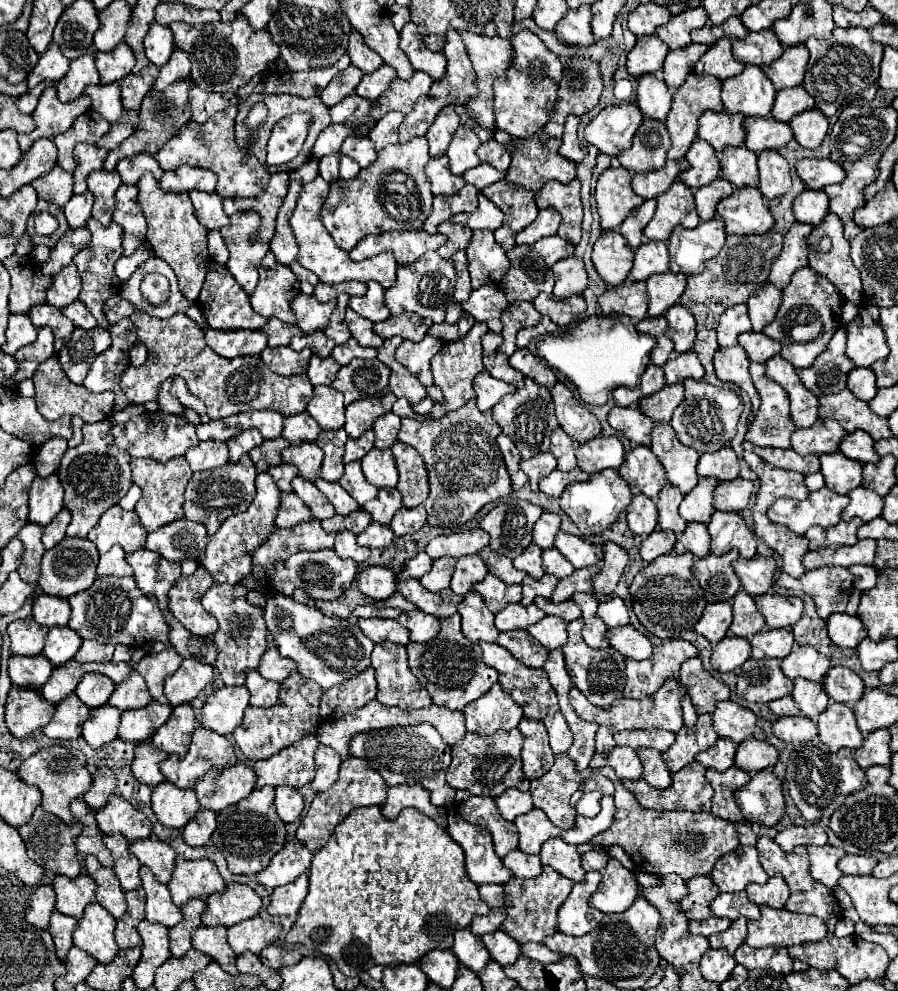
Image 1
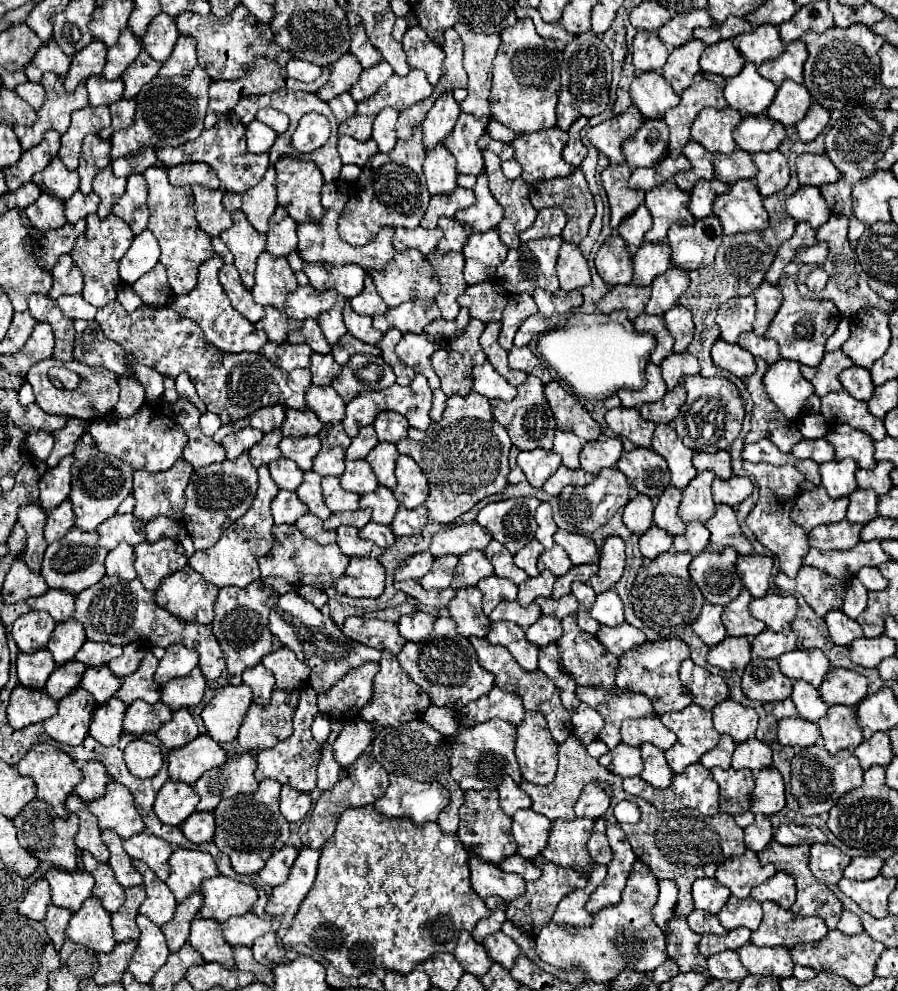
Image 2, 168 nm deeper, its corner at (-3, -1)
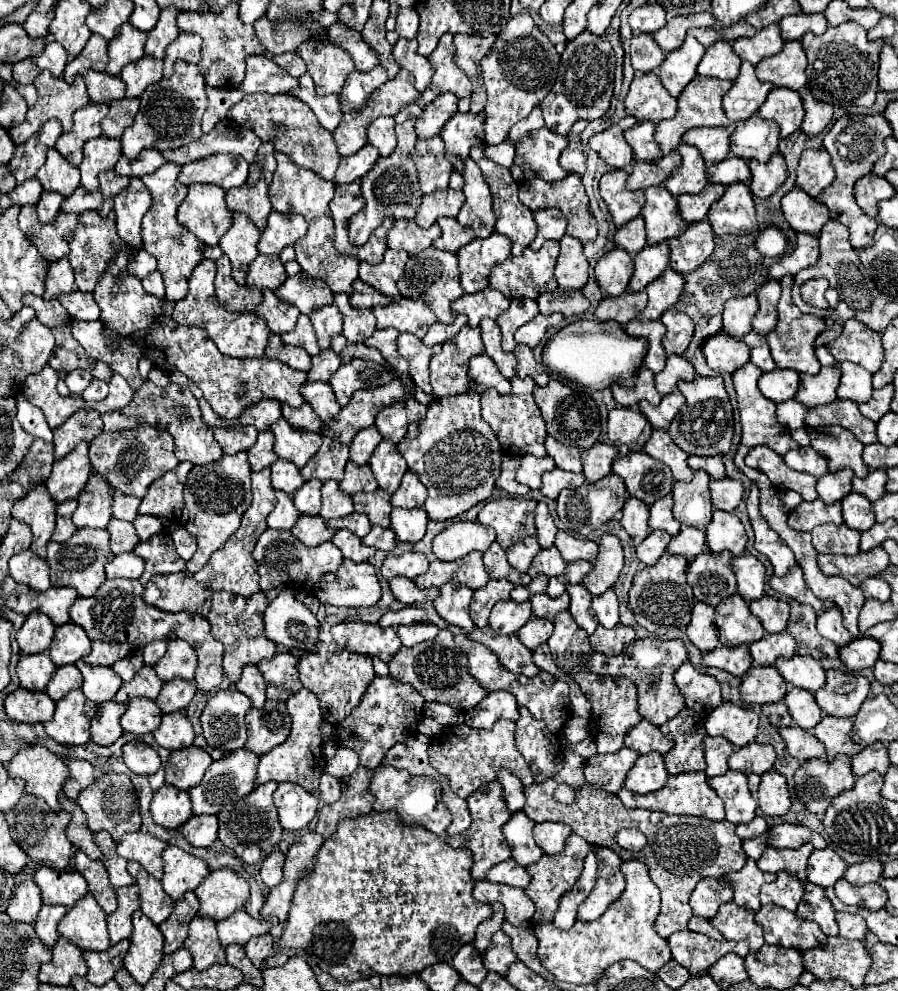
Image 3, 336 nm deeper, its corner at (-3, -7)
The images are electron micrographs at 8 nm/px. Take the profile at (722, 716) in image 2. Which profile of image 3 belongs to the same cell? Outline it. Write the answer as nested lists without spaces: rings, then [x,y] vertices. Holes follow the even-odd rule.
[[[722,703],[716,707],[708,721],[706,731],[710,737],[726,737],[736,747],[744,747],[756,739],[758,715],[748,707],[738,707],[734,703]]]

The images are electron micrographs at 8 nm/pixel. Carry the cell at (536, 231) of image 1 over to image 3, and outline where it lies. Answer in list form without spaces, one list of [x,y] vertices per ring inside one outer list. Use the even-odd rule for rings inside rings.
[[[538,209],[534,211],[534,221],[538,223],[538,237],[530,243],[530,249],[540,249],[544,241],[560,241],[566,231],[566,219],[558,209]]]

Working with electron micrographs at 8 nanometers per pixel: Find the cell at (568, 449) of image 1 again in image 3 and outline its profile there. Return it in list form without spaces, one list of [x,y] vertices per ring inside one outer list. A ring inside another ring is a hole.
[[[546,437],[546,451],[548,455],[556,461],[556,465],[564,471],[572,473],[582,473],[582,463],[580,463],[580,449],[578,447],[566,447],[554,437]]]

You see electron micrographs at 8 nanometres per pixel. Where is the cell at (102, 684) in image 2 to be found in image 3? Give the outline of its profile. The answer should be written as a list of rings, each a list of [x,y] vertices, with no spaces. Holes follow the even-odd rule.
[[[78,661],[76,667],[80,669],[82,677],[84,677],[84,685],[82,685],[82,693],[94,701],[94,703],[104,703],[104,701],[112,701],[116,691],[122,685],[122,679],[110,669],[110,667],[92,667],[86,665],[84,661]]]

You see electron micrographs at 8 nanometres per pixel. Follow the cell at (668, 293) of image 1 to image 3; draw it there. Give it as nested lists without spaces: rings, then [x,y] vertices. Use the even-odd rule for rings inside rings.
[[[666,269],[660,279],[652,281],[646,287],[648,293],[648,305],[644,311],[638,313],[640,321],[652,321],[660,319],[664,311],[668,311],[672,305],[676,305],[684,293],[684,277],[672,269]]]

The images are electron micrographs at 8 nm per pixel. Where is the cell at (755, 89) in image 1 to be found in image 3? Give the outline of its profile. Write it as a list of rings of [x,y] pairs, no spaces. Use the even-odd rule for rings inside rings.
[[[742,63],[742,71],[732,89],[724,95],[724,111],[730,121],[744,121],[758,113],[760,105],[768,97],[772,85],[758,81],[752,63]]]

